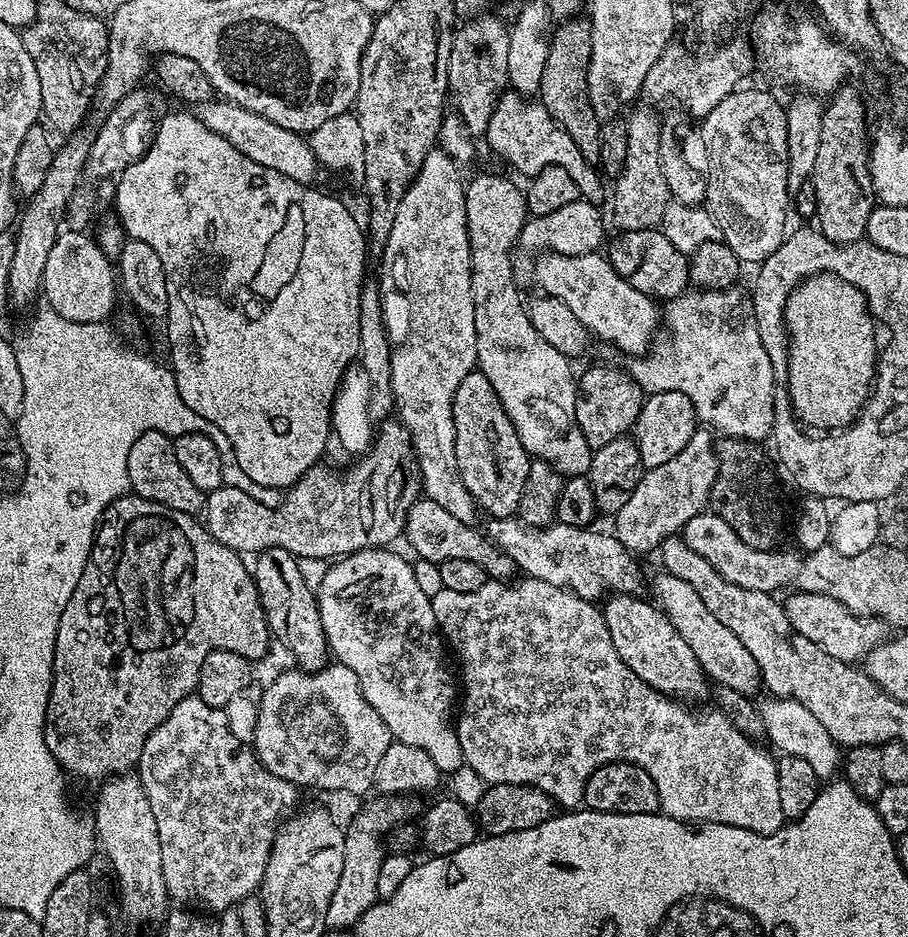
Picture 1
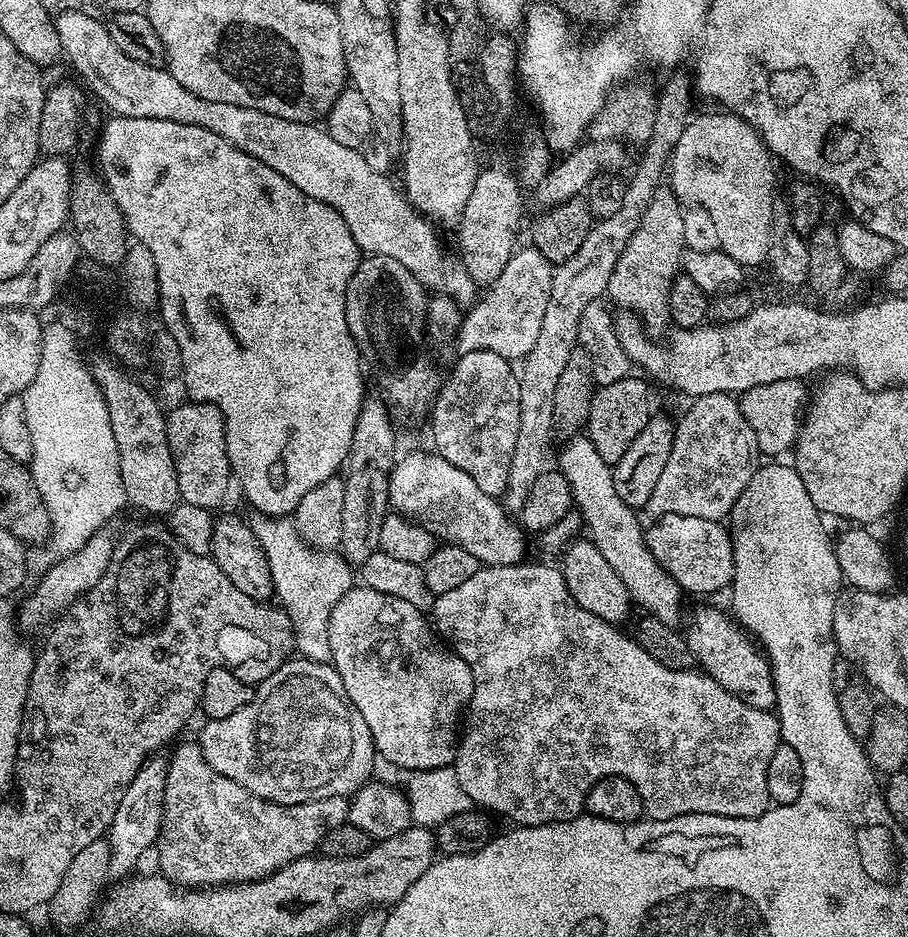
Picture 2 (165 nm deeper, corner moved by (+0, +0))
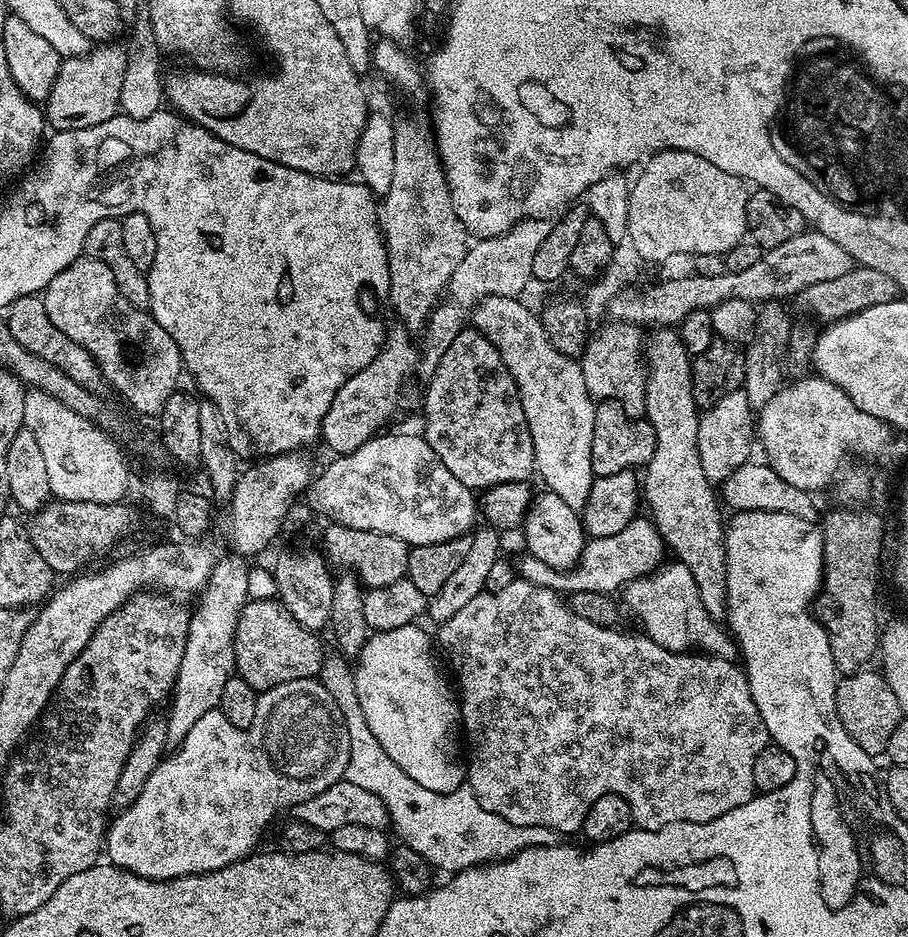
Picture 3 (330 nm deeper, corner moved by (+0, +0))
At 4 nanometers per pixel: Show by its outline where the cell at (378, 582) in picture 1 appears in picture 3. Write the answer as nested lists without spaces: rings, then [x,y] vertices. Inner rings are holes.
[[[415,622],[397,629],[373,631],[369,635],[358,657],[360,665],[357,663],[354,668],[358,702],[362,706],[362,714],[366,714],[366,726],[370,726],[374,738],[378,738],[382,750],[394,758],[394,763],[425,790],[450,794],[466,784],[466,764],[456,745],[456,739],[462,736],[460,702],[450,680],[448,685],[443,670],[436,665],[433,637],[431,640],[419,626]]]

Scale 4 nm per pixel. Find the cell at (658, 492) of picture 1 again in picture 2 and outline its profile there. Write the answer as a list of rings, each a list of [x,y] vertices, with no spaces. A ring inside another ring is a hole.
[[[702,395],[695,397],[689,404],[673,427],[670,457],[648,499],[646,510],[654,518],[666,514],[683,514],[686,517],[723,521],[731,515],[734,502],[741,496],[758,467],[760,451],[757,439],[741,412],[739,401],[733,395]]]

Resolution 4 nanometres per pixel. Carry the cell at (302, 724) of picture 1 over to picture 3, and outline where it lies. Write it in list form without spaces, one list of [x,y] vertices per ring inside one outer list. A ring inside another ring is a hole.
[[[317,677],[294,678],[290,682],[282,682],[278,686],[259,693],[256,697],[254,722],[249,728],[234,726],[219,710],[210,714],[202,714],[202,718],[198,718],[198,722],[194,722],[194,726],[186,734],[186,738],[163,757],[154,772],[150,774],[150,778],[147,778],[141,794],[135,798],[133,804],[124,811],[117,811],[111,817],[106,828],[107,859],[117,868],[125,868],[128,872],[151,880],[173,880],[179,876],[213,872],[222,866],[230,866],[236,860],[243,860],[257,847],[255,844],[259,842],[260,835],[263,834],[264,827],[268,824],[268,808],[273,808],[276,812],[282,811],[283,808],[295,810],[302,802],[314,798],[314,794],[322,794],[322,790],[343,780],[346,762],[350,762],[350,738],[346,734],[342,714],[338,710],[337,703],[334,702],[330,690],[326,690],[326,686],[322,686],[322,682]]]

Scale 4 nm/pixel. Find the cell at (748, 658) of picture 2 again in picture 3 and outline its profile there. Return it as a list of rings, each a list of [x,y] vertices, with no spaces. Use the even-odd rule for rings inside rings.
[[[668,560],[650,575],[625,585],[622,590],[625,604],[642,622],[641,628],[654,642],[671,652],[695,650],[700,654],[717,656],[723,660],[735,661],[738,656],[738,645],[730,635],[729,629],[721,621],[715,620],[702,604],[698,596],[698,585],[694,574],[690,573],[684,563]]]

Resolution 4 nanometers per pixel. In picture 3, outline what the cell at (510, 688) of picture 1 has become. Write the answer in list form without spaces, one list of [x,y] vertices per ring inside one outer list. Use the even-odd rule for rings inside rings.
[[[519,578],[512,579],[508,586],[495,592],[479,592],[470,598],[470,602],[466,602],[466,606],[462,606],[462,610],[458,610],[458,614],[439,625],[438,648],[441,653],[444,651],[448,655],[456,671],[462,728],[466,740],[468,736],[472,743],[472,753],[466,756],[466,784],[480,805],[490,810],[490,814],[498,814],[498,818],[506,818],[506,822],[514,826],[542,826],[557,834],[579,833],[584,827],[586,810],[590,810],[590,806],[594,806],[602,794],[618,794],[626,798],[635,827],[656,832],[674,822],[705,824],[717,820],[722,818],[722,814],[750,802],[757,795],[754,758],[762,754],[762,750],[770,743],[770,737],[762,722],[762,714],[758,714],[758,706],[750,694],[748,677],[743,667],[717,656],[693,654],[691,651],[671,652],[652,641],[648,635],[635,636],[632,632],[619,632],[618,629],[616,626],[595,625],[580,618],[571,612],[561,593]]]

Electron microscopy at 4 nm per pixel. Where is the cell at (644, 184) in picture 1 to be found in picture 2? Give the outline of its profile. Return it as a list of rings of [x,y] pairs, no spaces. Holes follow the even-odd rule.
[[[658,187],[642,214],[642,222],[638,222],[638,230],[634,230],[630,242],[626,242],[614,272],[610,274],[607,299],[625,304],[628,307],[625,309],[638,314],[645,325],[669,323],[668,299],[672,293],[672,280],[681,271],[682,257],[686,251],[683,217],[682,206],[671,187]]]

